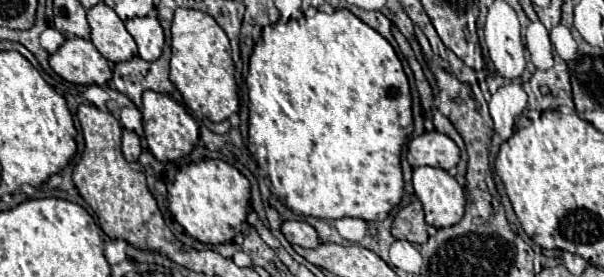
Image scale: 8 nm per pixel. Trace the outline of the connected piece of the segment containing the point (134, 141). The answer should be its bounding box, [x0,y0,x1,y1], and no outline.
[123,131,141,163]

